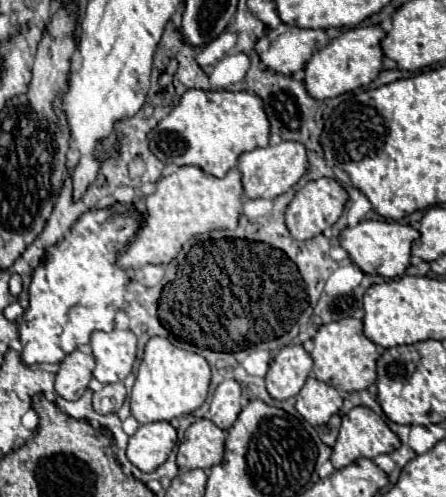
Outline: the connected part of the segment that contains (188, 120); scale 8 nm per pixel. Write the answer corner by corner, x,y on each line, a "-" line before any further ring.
186,91
174,109
148,133
150,151
170,165
194,165
214,177
224,177
242,153
266,147
270,123
260,97
248,91

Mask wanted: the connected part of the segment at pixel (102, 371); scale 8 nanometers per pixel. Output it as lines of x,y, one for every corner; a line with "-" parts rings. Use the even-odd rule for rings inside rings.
96,331
90,337
90,347
96,361
92,375
100,383
124,381
126,375
132,371
132,365
136,361
136,335
132,331

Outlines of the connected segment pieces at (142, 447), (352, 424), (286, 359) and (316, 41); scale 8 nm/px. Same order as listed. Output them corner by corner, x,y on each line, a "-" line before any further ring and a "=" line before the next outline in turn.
168,421
146,423
128,439
126,457
140,471
154,471
168,459
176,443
176,429
=
354,407
346,415
342,415
340,433
338,433
336,445
332,447
330,461
332,461
334,469
342,469
342,467
354,463
360,457
374,459
374,457
378,457
382,453
392,453
398,447
400,447
400,439
388,429
388,425
372,409
368,409
368,407
=
288,345
278,351
266,373
266,389
272,399
290,399
304,387
312,371
312,357
302,345
=
280,23
276,29
270,29
260,41
256,41
254,49
266,69
280,75
290,75
300,71
312,53
324,45
328,45
328,37
322,29
300,29

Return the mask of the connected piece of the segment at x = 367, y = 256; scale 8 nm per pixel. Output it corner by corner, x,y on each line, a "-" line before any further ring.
360,221
356,227
346,227
340,233
340,245
348,251
354,265
360,267
362,273
382,275
382,277
400,277
410,265
410,247
412,241
418,239
420,233
410,225
400,225
396,221

